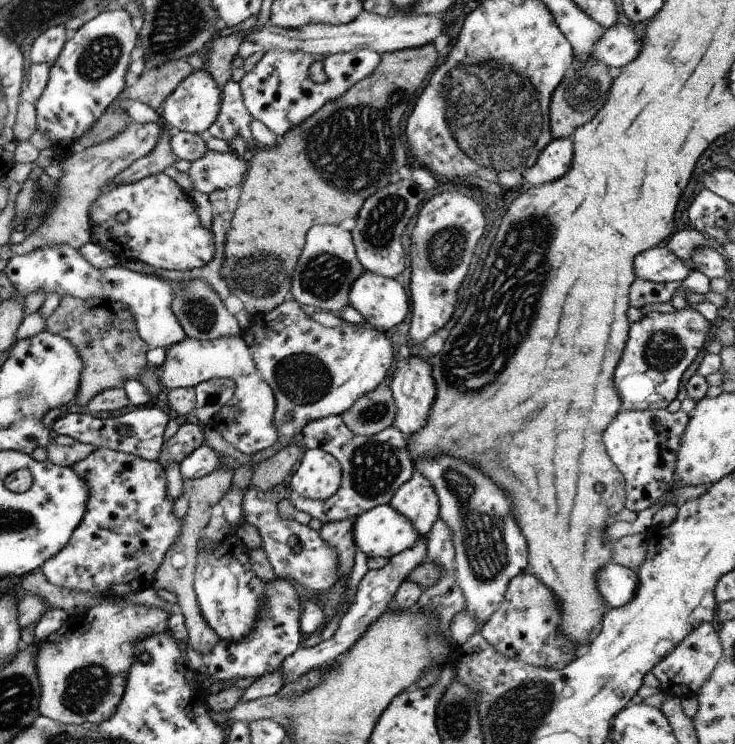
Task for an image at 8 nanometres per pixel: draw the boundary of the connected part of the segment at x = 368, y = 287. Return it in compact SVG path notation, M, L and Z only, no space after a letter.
M364 271L364 274L352 284L349 291L349 306L358 311L371 328L391 333L408 314L408 296L406 296L401 279L388 279Z

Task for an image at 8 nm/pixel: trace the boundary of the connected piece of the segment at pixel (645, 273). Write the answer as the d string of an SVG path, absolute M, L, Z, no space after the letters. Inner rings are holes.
M665 243L638 254L638 258L634 260L634 270L636 276L646 281L680 283L691 274L693 268L678 255L667 250Z

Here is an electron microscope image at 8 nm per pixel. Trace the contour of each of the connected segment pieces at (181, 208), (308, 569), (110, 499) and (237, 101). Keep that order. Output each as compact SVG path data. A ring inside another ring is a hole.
M163 172L155 177L107 188L93 203L89 222L91 242L113 252L119 257L119 263L135 260L154 268L190 271L202 268L214 258L212 231L202 228L190 196ZM121 211L129 215L124 223L116 219Z
M257 488L247 489L243 497L242 516L245 516L247 523L258 528L262 537L261 548L265 551L276 578L294 581L306 591L303 597L305 600L315 600L318 595L329 593L334 584L341 580L337 549L325 542L319 532L309 525L282 519L277 510L281 498L275 491L264 493Z
M98 447L74 467L89 484L90 497L85 518L74 530L68 545L53 558L46 560L41 572L55 586L98 596L124 596L154 588L155 573L164 561L166 552L179 538L183 520L173 514L174 501L167 498L167 477L157 461Z
M231 80L224 86L221 96L221 108L216 121L210 126L207 134L223 139L228 143L237 135L244 137L248 146L253 146L254 138L251 136L250 122L252 116L243 104L241 87L238 82Z

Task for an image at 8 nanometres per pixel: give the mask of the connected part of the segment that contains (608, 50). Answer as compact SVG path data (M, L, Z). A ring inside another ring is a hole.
M616 24L606 29L606 33L597 43L593 60L602 62L611 68L622 68L636 60L642 50L642 36L636 32L634 24Z

